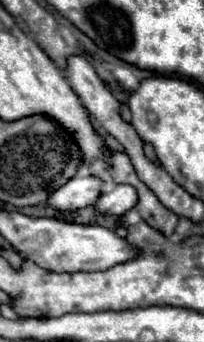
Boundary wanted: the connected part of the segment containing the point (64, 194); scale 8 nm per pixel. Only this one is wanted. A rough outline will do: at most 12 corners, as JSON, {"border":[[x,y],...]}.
{"border":[[72,177],[48,203],[60,211],[90,207],[102,195],[100,177]]}

